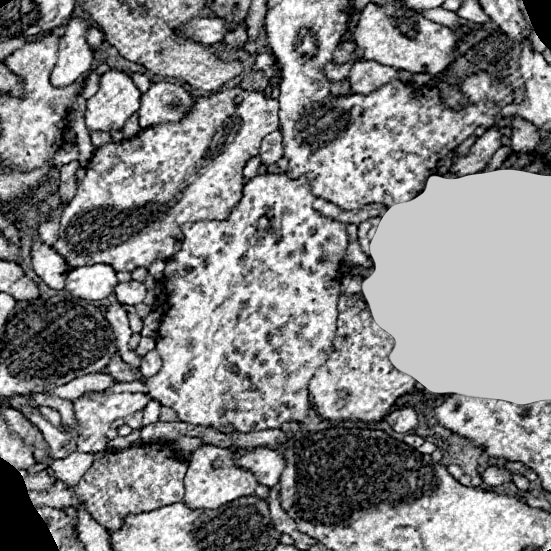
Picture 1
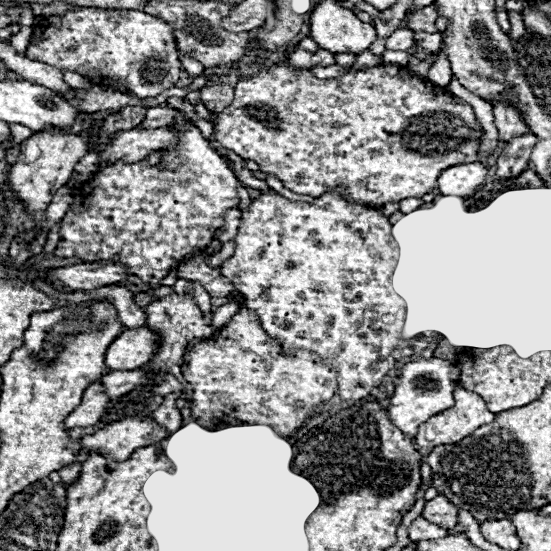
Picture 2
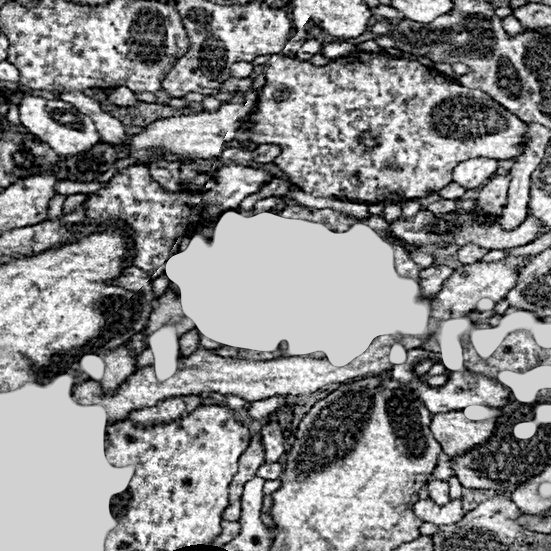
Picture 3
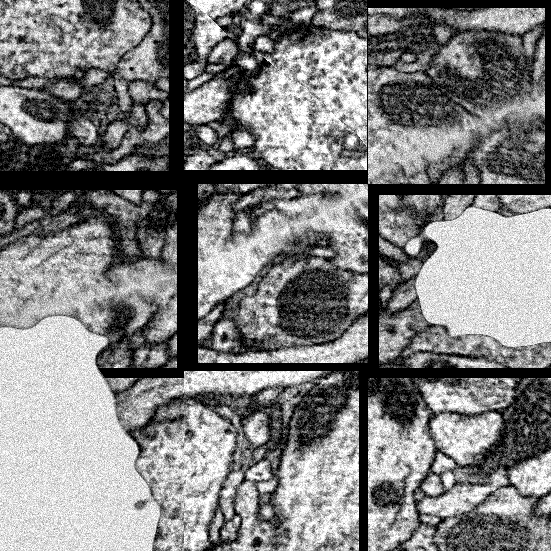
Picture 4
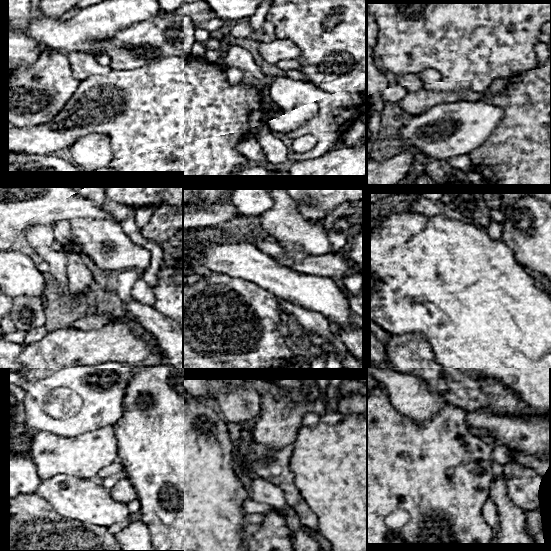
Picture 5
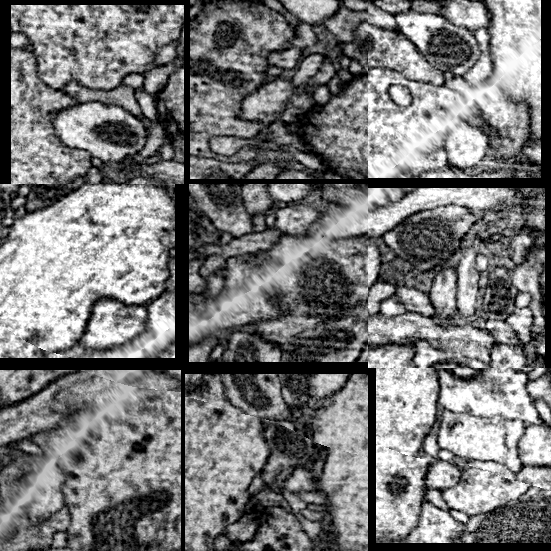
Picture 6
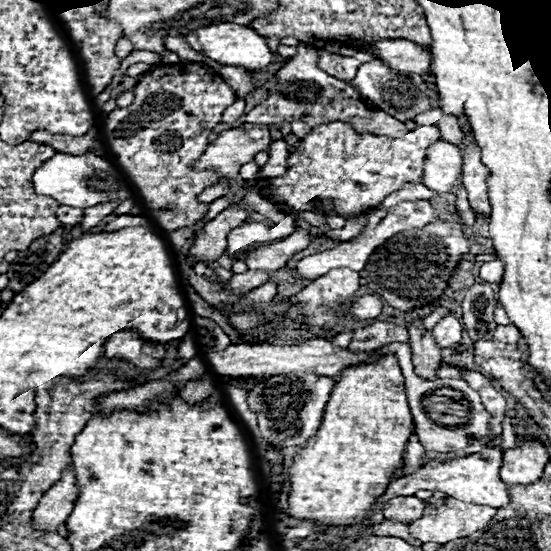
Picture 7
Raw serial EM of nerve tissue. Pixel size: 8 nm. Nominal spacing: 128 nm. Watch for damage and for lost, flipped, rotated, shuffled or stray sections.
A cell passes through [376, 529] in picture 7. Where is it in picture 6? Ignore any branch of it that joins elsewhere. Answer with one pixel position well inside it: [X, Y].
[434, 497]

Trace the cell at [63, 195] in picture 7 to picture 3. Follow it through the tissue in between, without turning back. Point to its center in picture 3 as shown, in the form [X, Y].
[69, 132]

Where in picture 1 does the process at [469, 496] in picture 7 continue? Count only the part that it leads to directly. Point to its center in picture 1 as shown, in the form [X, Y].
[207, 488]

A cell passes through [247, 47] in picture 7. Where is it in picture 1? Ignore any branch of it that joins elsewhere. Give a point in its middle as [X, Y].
[117, 100]

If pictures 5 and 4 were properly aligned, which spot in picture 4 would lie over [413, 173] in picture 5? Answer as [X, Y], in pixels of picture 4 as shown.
[83, 158]

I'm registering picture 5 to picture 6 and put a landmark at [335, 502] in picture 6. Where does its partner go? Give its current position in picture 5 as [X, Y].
[218, 512]

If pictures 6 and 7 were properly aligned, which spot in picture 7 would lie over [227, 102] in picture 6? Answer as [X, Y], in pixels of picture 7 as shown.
[162, 164]

